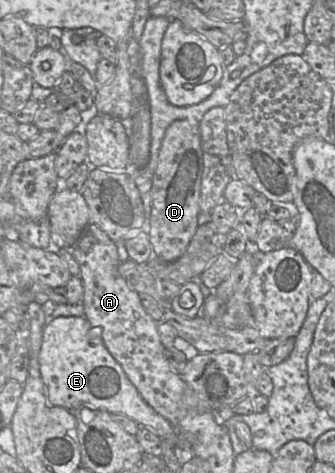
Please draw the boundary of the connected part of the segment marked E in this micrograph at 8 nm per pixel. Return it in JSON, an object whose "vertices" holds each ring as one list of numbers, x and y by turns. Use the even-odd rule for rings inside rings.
{"vertices":[[63,316,46,323,38,357,41,379,49,401,67,410,89,408,122,414,151,429,164,440,175,441,179,433,167,419,145,402,118,362,104,346,101,332,85,317]]}

